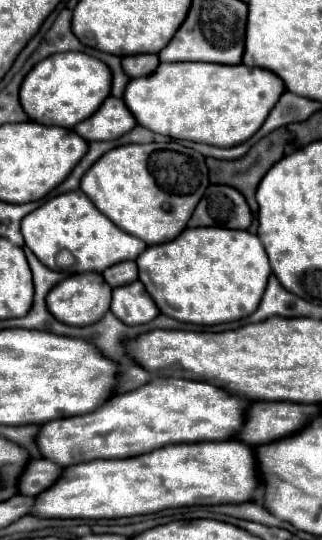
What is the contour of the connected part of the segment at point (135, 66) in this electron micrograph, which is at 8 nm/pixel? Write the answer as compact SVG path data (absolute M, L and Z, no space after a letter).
M153 53L123 57L123 71L125 71L131 79L143 77L143 75L151 75L151 71L155 71L157 65L159 65L159 57L153 55Z

